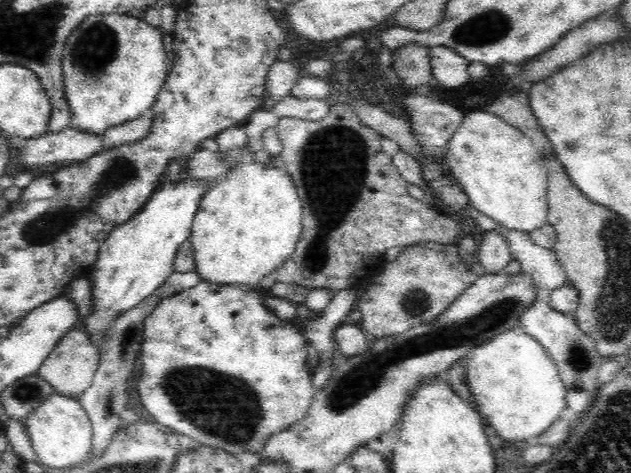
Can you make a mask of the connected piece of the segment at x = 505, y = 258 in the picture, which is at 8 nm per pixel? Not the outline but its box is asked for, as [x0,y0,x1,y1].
[479,230,512,274]

